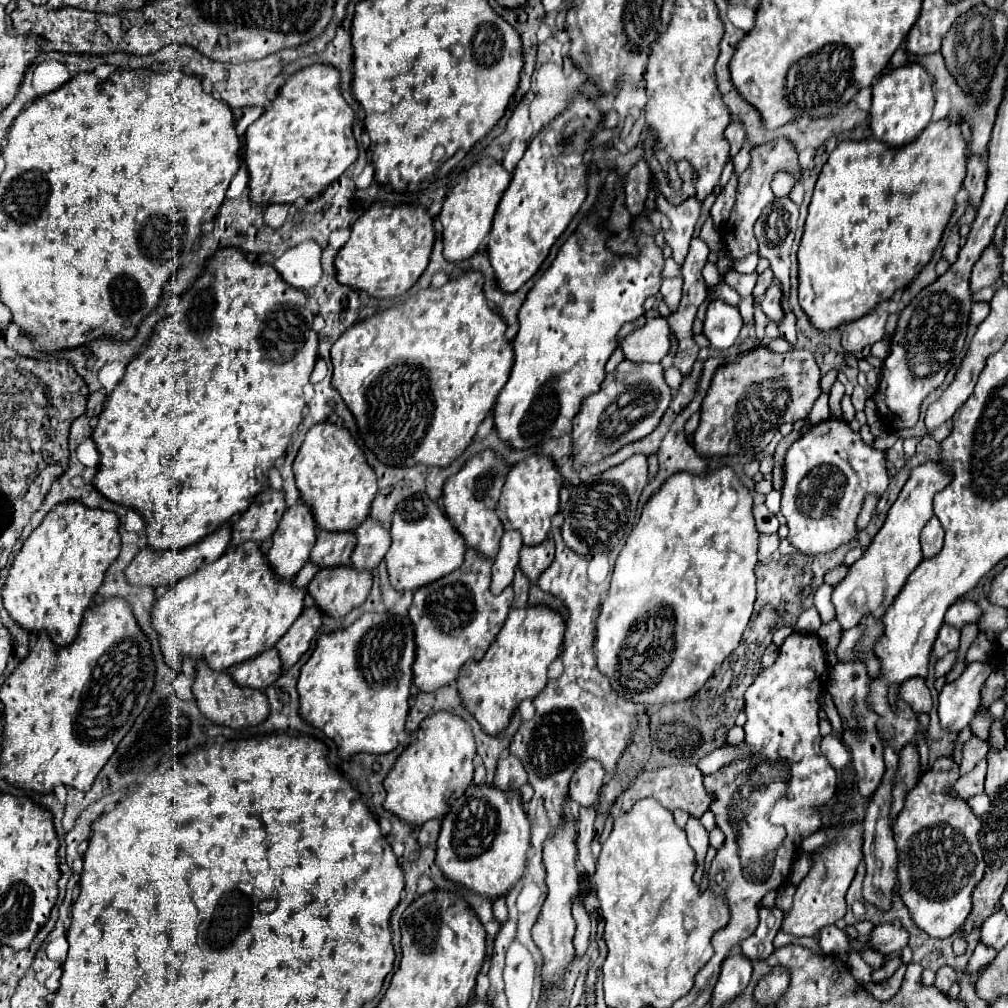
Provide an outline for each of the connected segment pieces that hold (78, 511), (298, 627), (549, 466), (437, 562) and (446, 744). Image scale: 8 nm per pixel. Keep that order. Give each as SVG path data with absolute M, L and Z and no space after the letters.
M73 501L57 505L43 519L43 523L29 535L29 539L23 543L21 551L13 559L13 565L7 575L7 583L1 589L3 605L9 617L17 625L23 625L23 629L27 631L45 631L51 637L51 641L59 647L71 645L71 641L77 637L83 613L93 601L105 577L105 571L119 555L119 545L121 545L119 517L115 513L103 509L89 509Z
M317 607L305 609L299 615L299 619L291 625L291 629L279 639L275 649L279 651L279 659L281 659L283 669L293 667L301 659L301 655L309 649L313 635L321 627L321 617L323 615L319 613Z
M529 455L519 465L511 467L501 497L497 501L497 517L503 523L505 531L519 531L523 535L523 545L539 545L543 539L549 537L549 527L553 515L559 511L559 489L563 485L563 479L555 467L555 463L545 455Z
M425 493L411 495L397 505L393 515L391 547L385 555L391 587L399 593L421 589L423 585L429 585L431 581L459 569L465 551L467 547L463 545L463 537L455 533L455 527L447 521L443 509Z
M447 711L427 717L383 781L383 787L387 791L387 797L383 801L385 811L393 813L413 829L419 829L431 819L443 819L447 815L447 809L451 807L451 801L455 801L455 797L463 797L463 793L471 785L473 759L473 733L461 717Z

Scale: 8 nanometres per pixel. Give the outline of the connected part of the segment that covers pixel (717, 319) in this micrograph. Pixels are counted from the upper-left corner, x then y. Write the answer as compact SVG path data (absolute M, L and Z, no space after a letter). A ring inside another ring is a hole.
M717 299L709 303L707 309L707 319L703 333L711 341L711 347L715 349L727 349L735 343L739 329L743 327L743 319L737 307Z

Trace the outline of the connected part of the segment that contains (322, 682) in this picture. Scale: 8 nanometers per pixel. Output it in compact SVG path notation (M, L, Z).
M365 613L365 615L361 615L347 629L341 629L341 631L335 631L335 633L327 633L327 635L319 635L315 651L309 657L309 661L301 667L301 675L299 675L299 681L297 681L299 715L303 717L305 723L321 729L329 739L335 741L337 755L343 761L349 761L357 753L369 753L369 755L389 753L389 751L393 751L399 745L399 735L401 735L401 731L405 727L405 719L407 719L407 711L409 711L409 689L413 685L411 683L411 679L413 679L413 671L411 671L413 661L415 661L415 639L413 639L413 625L411 625L409 617L397 617L397 615L391 615L391 613L381 613L381 615L377 615L377 613Z

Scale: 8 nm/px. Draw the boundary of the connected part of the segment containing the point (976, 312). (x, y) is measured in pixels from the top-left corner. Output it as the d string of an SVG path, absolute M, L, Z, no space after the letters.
M973 303L971 307L971 315L969 315L969 323L971 325L979 325L989 313L989 305L987 303Z

